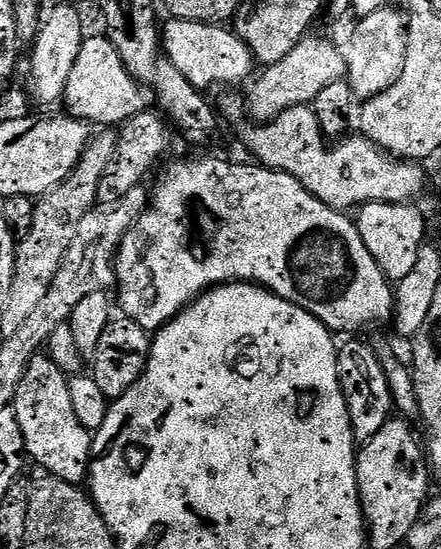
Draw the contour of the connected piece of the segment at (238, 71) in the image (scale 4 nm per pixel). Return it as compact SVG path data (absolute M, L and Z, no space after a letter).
M170 19L167 22L160 29L162 48L176 71L180 71L180 75L184 75L188 83L203 91L210 91L213 85L238 87L234 85L251 80L256 62L250 48L241 41L237 33L221 25L205 25L184 19Z

